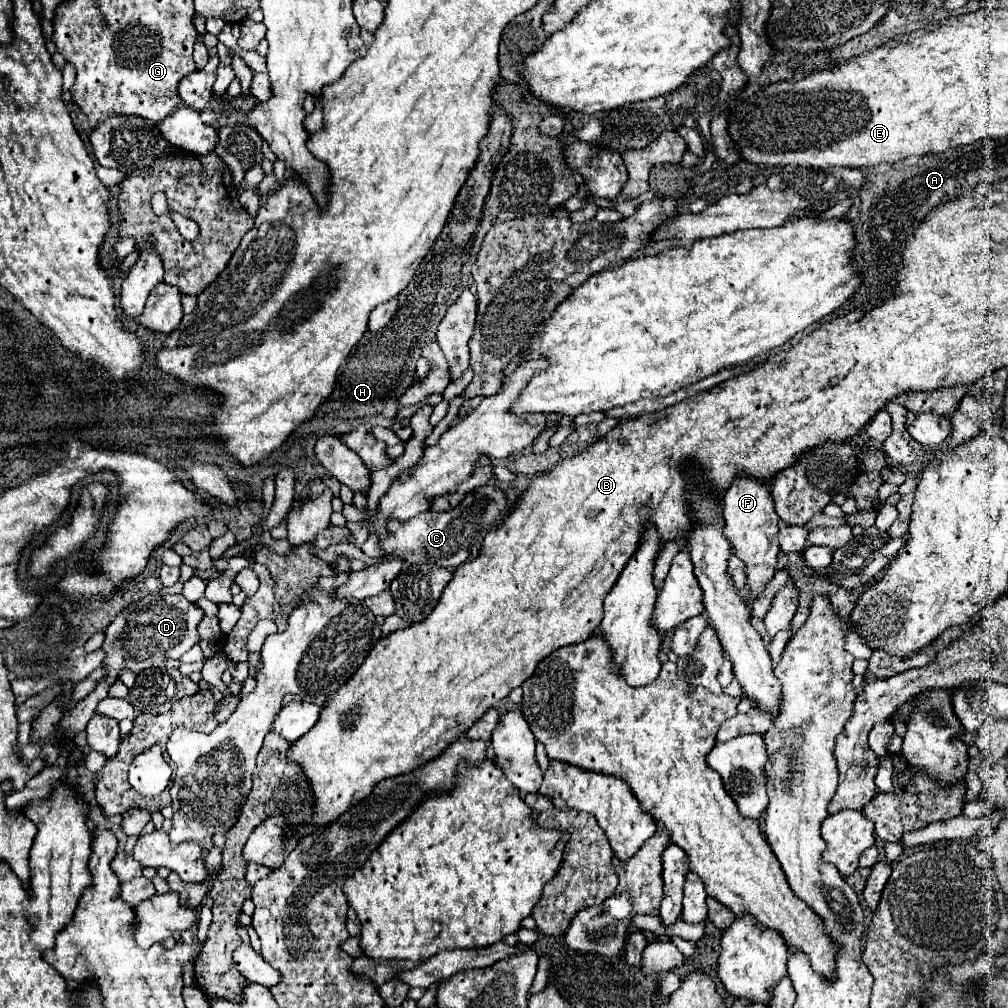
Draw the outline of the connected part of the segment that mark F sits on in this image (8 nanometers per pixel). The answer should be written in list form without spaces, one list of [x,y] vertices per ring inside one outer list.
[[[736,476],[736,480],[730,484],[730,488],[724,492],[724,536],[732,542],[734,554],[746,564],[746,574],[748,574],[748,600],[754,600],[764,584],[772,580],[776,572],[776,556],[780,552],[778,546],[778,528],[780,528],[780,518],[774,510],[772,494],[770,488],[764,480],[752,478],[752,476]]]

